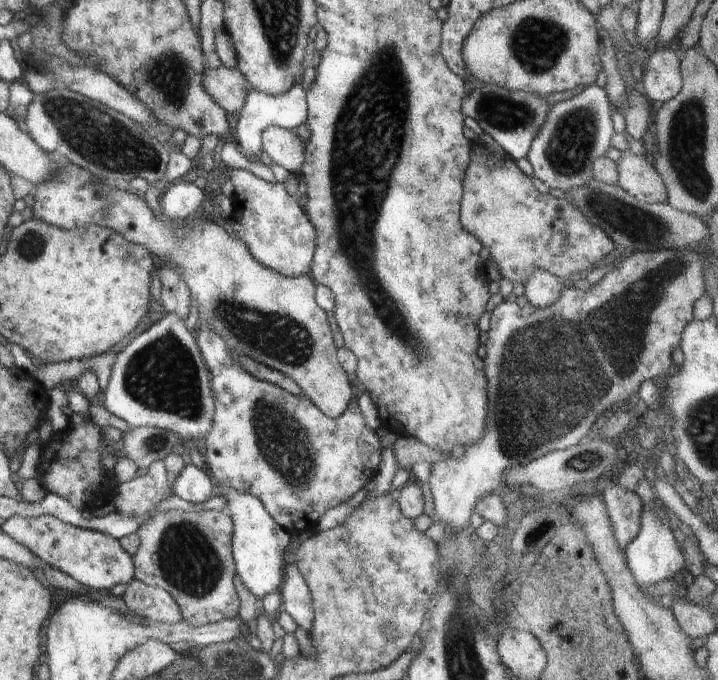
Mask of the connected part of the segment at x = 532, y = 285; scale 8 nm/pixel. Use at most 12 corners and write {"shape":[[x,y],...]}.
{"shape":[[537,269],[525,283],[534,307],[551,306],[566,289],[558,277]]}

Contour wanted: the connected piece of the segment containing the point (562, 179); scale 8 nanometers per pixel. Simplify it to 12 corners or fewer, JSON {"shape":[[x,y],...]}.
{"shape":[[591,85],[551,106],[527,155],[534,177],[566,193],[593,178],[614,134]]}

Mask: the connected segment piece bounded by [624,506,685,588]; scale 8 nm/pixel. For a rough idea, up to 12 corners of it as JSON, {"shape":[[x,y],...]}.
{"shape":[[643,506],[624,550],[639,588],[685,566],[668,523]]}

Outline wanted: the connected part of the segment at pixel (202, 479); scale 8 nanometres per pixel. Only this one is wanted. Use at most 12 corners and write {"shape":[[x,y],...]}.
{"shape":[[186,465],[173,494],[190,504],[202,504],[216,492],[212,478]]}

